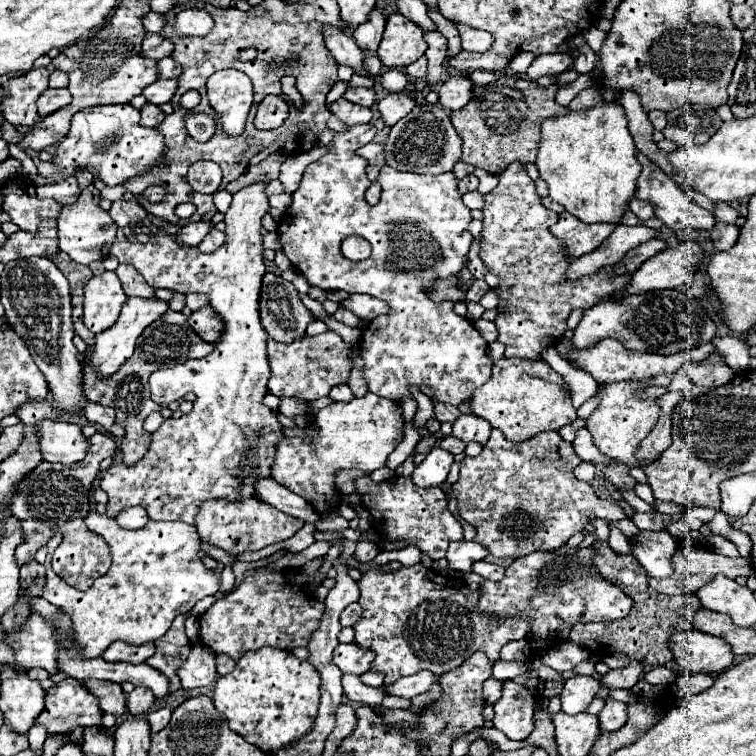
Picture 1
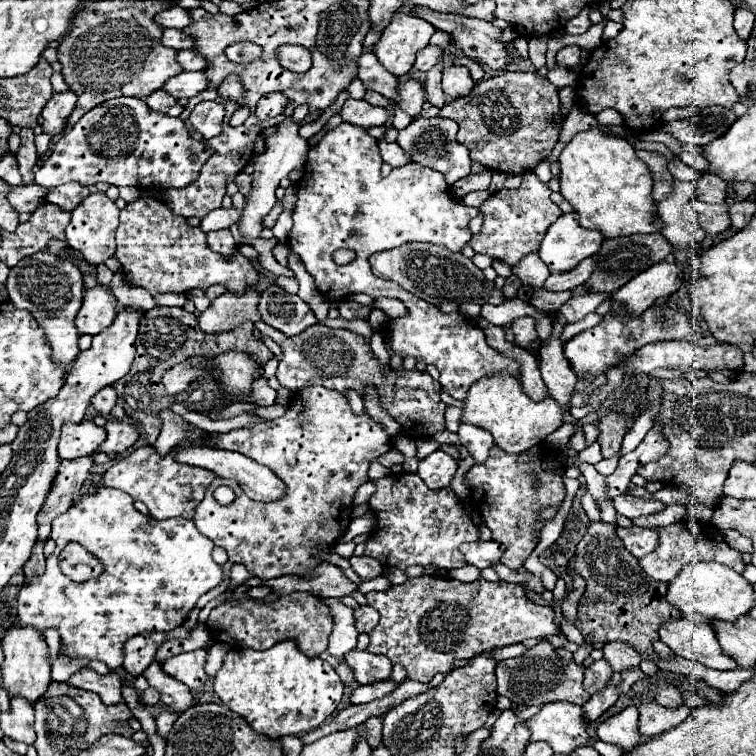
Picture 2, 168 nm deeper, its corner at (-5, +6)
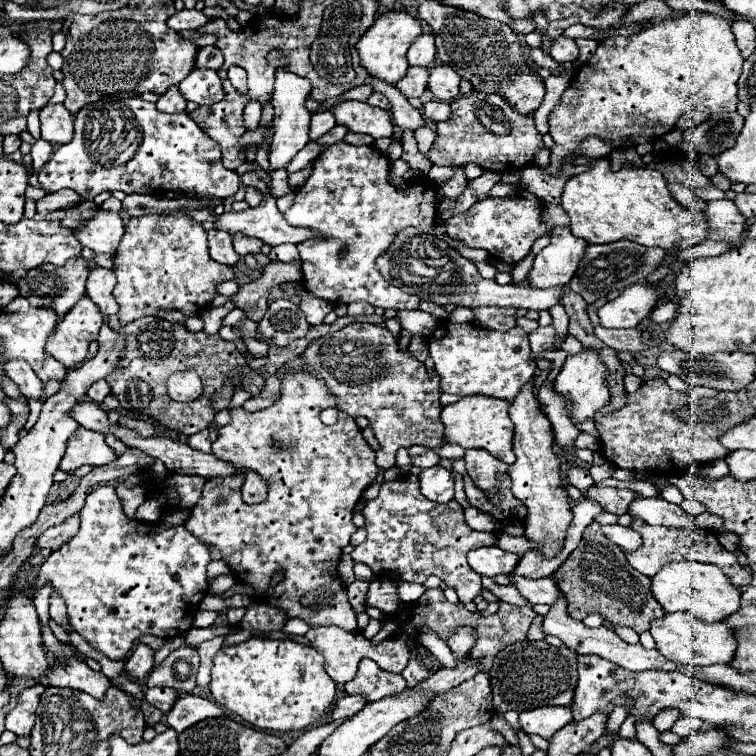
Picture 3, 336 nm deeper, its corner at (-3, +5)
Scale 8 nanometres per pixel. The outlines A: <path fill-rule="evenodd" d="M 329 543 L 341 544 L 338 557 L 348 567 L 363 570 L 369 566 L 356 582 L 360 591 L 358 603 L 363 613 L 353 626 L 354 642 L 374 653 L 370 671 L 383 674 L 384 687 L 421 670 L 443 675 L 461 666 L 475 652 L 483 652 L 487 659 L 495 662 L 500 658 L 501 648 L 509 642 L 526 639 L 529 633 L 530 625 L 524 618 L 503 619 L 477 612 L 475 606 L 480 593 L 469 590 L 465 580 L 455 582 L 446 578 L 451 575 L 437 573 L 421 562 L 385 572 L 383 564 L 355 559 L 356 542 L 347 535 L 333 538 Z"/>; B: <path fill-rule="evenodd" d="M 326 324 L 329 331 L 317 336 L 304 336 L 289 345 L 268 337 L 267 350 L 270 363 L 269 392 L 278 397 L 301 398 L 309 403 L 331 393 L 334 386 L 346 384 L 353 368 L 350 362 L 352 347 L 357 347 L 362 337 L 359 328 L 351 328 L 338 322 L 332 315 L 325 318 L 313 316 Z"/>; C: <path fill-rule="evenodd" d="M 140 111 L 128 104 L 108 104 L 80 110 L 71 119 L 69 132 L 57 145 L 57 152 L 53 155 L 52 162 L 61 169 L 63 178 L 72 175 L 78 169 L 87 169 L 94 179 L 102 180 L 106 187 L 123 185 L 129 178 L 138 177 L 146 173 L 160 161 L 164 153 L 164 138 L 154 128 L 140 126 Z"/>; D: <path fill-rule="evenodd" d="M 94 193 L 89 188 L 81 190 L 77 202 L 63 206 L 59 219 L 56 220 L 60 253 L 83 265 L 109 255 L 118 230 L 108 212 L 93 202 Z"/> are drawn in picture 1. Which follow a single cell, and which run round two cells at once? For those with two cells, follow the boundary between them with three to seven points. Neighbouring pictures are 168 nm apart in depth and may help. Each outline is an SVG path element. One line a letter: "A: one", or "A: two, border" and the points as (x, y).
A: one
B: two, border (329, 331), (334, 331), (346, 343), (352, 346)
C: one
D: one

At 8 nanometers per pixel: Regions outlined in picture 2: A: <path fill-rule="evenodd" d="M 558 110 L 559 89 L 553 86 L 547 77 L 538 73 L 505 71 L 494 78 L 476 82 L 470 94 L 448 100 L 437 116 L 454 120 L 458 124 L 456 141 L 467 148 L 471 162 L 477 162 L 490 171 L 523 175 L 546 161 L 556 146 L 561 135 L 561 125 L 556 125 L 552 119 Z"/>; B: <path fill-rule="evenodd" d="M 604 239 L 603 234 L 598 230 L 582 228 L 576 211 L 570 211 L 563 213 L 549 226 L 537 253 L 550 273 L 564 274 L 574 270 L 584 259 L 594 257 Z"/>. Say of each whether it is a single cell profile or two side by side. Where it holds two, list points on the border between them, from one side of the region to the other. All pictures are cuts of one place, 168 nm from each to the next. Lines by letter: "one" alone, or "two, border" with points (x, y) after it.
A: one
B: one

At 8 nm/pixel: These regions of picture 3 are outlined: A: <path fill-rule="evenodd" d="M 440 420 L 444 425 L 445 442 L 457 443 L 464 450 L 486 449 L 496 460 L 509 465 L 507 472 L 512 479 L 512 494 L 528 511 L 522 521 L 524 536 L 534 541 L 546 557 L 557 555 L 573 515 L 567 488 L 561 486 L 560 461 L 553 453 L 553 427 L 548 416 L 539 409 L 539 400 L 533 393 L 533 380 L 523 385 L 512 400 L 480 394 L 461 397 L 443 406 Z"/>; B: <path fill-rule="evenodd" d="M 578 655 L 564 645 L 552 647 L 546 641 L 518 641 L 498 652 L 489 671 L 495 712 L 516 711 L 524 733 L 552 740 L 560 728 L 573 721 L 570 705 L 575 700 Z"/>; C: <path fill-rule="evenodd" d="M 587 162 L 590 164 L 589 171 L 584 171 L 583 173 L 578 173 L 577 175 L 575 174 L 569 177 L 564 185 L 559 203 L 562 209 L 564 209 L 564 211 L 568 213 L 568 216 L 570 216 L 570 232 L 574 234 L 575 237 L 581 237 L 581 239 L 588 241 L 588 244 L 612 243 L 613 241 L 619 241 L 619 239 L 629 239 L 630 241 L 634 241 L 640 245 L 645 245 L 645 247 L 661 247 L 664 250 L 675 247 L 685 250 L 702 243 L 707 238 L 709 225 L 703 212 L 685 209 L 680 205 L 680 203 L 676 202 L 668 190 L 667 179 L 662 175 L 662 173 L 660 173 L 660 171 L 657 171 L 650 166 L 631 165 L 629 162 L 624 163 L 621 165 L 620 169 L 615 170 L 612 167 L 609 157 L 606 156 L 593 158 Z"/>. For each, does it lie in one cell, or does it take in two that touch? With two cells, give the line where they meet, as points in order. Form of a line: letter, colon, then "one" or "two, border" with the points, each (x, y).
A: two, border (511, 400), (508, 415), (514, 427), (512, 449), (515, 458), (509, 466)
B: two, border (569, 706), (545, 705), (526, 709), (518, 713)
C: one

